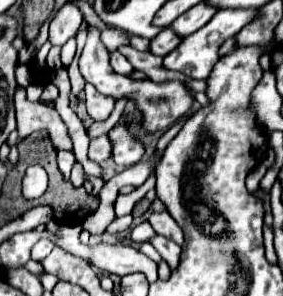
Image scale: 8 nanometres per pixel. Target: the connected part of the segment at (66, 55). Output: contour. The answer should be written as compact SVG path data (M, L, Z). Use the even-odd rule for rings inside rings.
M75 37L70 38L61 49L61 62L64 67L68 68L76 53Z

